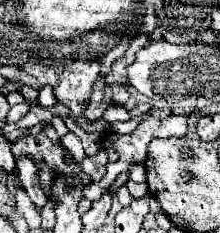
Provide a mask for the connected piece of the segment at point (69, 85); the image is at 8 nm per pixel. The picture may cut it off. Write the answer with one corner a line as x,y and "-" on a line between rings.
75,61
63,67
63,71
59,71
59,83
55,85
57,101
65,103
75,115
81,115
89,101
93,83
99,77
99,71
99,61

